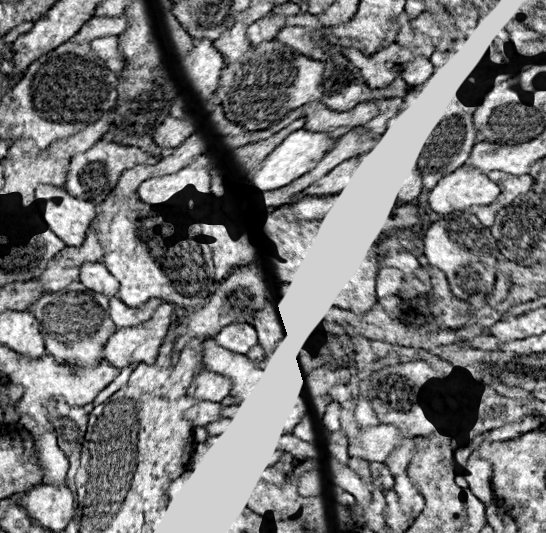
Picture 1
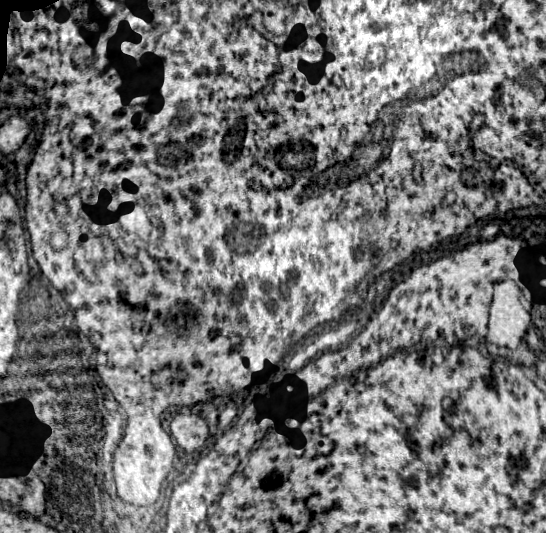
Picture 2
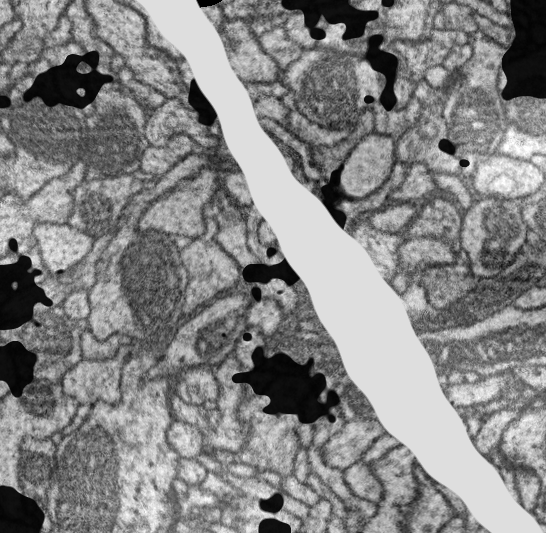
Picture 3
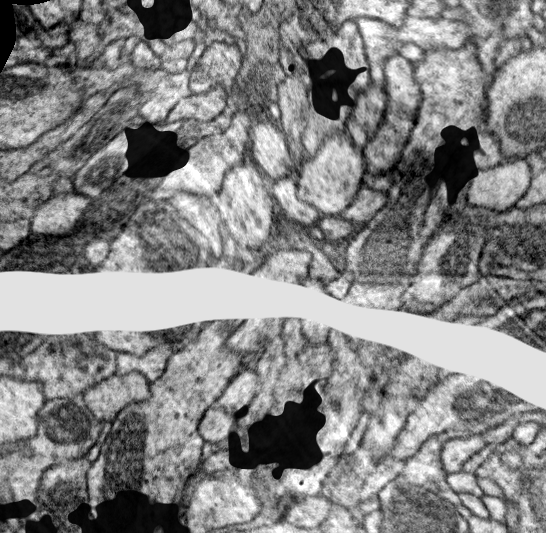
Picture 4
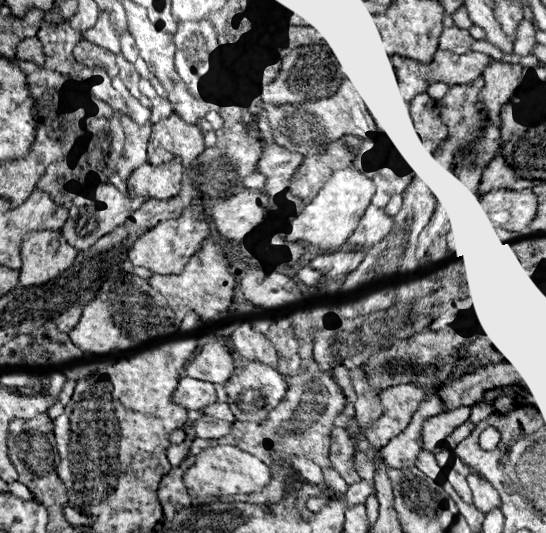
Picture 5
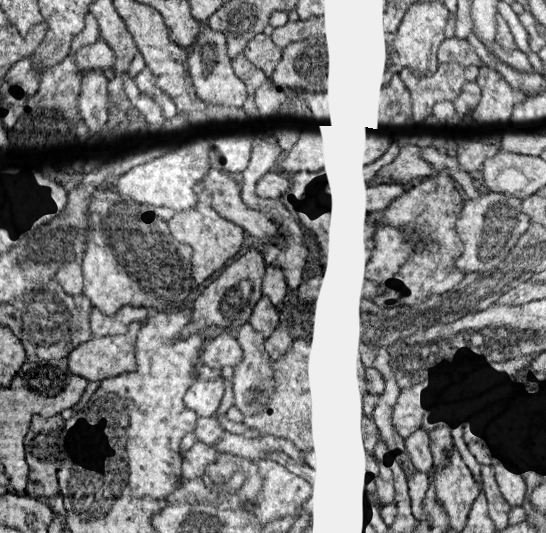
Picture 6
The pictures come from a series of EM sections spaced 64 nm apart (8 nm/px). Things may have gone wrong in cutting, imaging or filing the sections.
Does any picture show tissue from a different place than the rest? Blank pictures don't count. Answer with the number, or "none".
2

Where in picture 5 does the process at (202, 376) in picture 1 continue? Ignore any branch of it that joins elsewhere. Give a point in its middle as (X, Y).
(195, 395)

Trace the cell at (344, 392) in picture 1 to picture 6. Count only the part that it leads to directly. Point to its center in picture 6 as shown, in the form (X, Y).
(378, 382)

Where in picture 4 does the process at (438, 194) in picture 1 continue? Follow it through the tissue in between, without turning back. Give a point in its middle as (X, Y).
(502, 187)

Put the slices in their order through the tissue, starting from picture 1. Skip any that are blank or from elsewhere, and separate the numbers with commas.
1, 3, 6, 5, 4

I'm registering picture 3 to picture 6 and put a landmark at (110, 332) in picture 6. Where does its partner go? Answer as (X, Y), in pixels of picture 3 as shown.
(99, 356)

